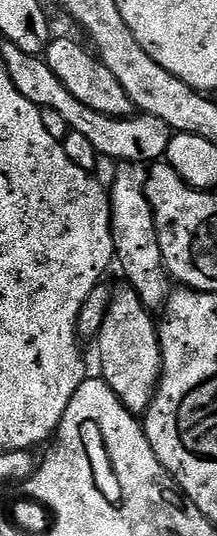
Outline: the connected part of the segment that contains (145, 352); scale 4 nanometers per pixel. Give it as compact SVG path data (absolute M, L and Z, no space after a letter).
M122 286L113 292L101 333L95 338L97 352L101 355L99 376L115 390L125 409L134 414L144 414L149 409L157 393L157 381L161 379L161 343L157 330L154 313L139 302L139 294L135 294L133 288Z

